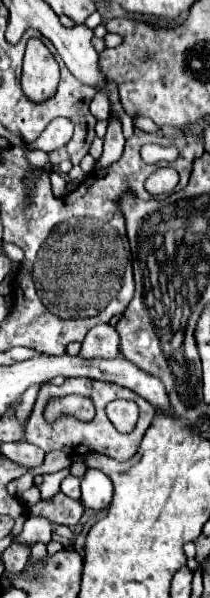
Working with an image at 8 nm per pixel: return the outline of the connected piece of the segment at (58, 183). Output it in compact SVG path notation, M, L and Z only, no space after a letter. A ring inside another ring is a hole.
M50 172L52 192L55 197L61 198L66 195L66 182L57 172Z

